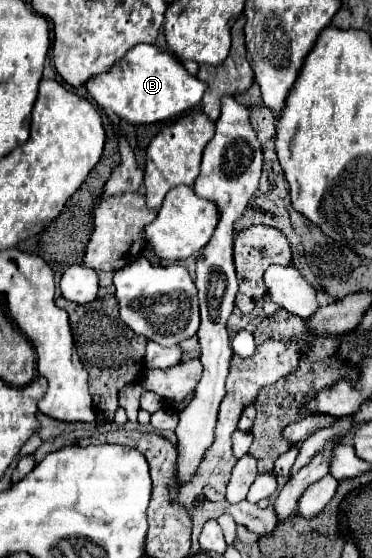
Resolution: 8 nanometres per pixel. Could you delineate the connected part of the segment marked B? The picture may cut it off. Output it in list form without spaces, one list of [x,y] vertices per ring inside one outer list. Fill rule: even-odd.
[[[136,45],[110,73],[100,73],[100,77],[86,81],[86,91],[98,107],[130,123],[158,123],[180,115],[202,101],[206,87],[208,85],[190,75],[178,59],[160,51],[156,45]]]

